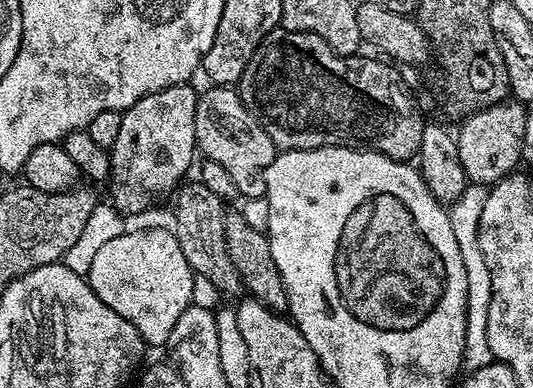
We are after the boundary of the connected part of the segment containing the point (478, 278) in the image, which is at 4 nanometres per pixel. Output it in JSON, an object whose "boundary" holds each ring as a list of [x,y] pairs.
{"boundary":[[[469,182],[466,190],[448,208],[450,227],[454,230],[454,238],[458,241],[458,250],[462,253],[462,266],[466,266],[466,282],[468,283],[468,317],[466,318],[466,338],[464,339],[463,367],[468,372],[478,370],[482,366],[493,363],[490,350],[490,338],[486,338],[486,318],[490,310],[490,266],[486,266],[486,258],[482,258],[482,246],[478,246],[478,218],[482,218],[482,206],[486,206],[488,188],[483,184]]]}

